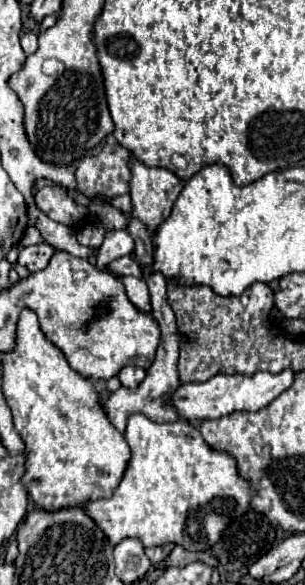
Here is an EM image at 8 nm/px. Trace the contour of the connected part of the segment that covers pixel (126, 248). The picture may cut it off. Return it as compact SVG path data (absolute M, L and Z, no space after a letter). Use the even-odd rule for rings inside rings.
M125 229L121 231L107 231L103 245L99 247L99 255L97 255L97 269L103 269L109 261L119 259L123 255L133 253L133 239L129 237L129 233L125 233Z

